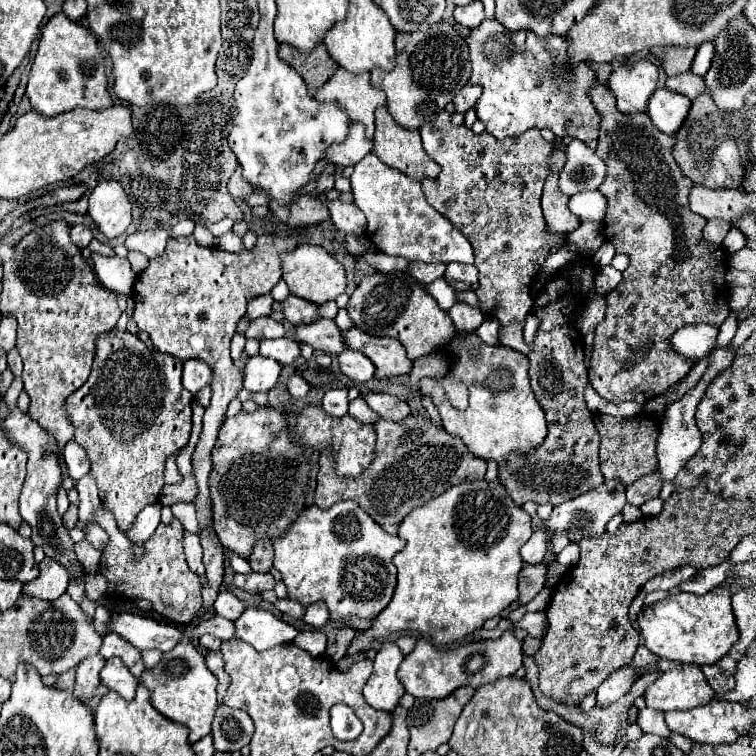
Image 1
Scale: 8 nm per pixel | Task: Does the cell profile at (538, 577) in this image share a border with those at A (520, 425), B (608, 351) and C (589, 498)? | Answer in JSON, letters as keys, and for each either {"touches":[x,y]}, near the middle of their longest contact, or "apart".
{"A":"apart","B":"apart","C":"apart"}

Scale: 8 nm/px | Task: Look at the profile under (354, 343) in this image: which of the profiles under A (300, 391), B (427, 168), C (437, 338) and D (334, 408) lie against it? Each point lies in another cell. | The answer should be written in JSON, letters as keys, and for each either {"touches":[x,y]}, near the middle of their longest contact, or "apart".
{"A":"apart","B":"apart","C":{"touches":[389,337]},"D":"apart"}

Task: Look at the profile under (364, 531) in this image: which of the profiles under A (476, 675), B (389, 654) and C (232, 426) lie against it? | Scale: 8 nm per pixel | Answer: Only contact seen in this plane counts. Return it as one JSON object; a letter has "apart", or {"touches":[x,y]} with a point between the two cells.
{"A":"apart","B":"apart","C":{"touches":[290,525]}}

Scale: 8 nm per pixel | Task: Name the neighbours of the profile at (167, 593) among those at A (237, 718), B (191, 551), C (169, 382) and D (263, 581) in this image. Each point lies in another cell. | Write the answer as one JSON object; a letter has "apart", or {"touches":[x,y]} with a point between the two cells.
{"A":"apart","B":{"touches":[185,557]},"C":{"touches":[114,517]},"D":"apart"}

